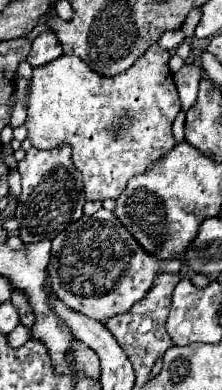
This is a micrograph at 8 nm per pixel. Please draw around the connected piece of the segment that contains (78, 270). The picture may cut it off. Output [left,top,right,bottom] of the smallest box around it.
[49,208,179,322]

